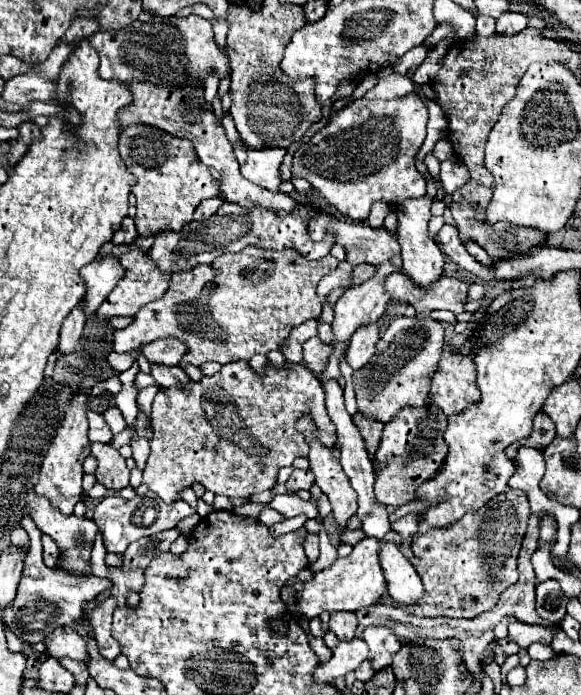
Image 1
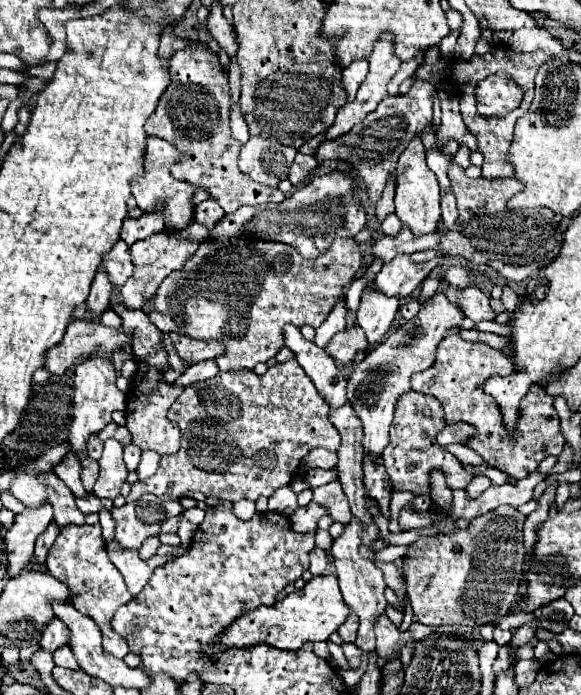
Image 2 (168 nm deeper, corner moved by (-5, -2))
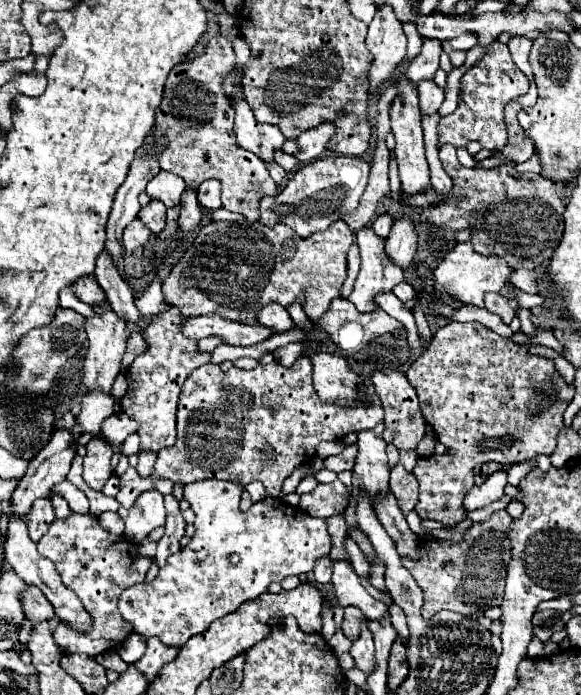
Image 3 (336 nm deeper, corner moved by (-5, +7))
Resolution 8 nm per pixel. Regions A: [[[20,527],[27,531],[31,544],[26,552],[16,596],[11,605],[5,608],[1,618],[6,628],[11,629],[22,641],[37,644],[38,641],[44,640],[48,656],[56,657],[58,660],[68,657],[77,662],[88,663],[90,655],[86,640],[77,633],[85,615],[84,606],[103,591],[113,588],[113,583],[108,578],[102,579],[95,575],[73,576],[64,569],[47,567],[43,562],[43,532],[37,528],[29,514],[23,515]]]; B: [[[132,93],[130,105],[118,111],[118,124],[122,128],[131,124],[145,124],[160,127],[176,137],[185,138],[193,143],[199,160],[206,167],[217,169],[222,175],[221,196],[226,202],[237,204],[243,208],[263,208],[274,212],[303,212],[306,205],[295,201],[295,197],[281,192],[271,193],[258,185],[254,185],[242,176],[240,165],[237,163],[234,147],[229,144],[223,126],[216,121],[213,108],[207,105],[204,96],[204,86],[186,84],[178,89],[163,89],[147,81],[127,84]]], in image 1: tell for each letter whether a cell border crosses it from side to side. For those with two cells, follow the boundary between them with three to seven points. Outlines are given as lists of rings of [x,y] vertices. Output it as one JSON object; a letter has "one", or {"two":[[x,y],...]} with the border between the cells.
{"A":{"two":[[76,631],[70,627],[55,628],[44,640]]},"B":"one"}

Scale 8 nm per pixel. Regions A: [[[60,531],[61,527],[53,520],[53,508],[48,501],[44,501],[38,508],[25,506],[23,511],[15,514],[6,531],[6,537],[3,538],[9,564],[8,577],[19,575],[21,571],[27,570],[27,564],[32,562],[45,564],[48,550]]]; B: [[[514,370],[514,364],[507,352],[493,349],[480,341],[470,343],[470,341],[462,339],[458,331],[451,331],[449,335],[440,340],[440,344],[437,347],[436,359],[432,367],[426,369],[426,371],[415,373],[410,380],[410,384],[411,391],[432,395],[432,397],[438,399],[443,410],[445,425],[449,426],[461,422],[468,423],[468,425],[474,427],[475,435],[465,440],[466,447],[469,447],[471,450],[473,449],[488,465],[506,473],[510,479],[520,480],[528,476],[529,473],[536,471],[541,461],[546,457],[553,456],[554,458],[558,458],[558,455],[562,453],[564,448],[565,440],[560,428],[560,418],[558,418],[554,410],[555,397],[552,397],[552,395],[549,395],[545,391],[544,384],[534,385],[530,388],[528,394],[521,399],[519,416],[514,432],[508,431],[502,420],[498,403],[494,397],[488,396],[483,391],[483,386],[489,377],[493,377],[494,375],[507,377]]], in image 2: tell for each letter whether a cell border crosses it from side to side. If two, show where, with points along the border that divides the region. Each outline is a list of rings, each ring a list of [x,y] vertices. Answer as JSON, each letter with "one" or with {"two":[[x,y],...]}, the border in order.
{"A":{"two":[[52,519],[35,539],[33,553],[35,561]]},"B":"one"}

